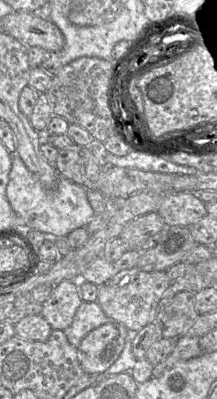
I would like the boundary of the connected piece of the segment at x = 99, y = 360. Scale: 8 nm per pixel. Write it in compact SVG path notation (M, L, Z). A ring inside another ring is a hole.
M113 321L89 332L77 348L84 373L103 376L119 358L130 336L124 325Z

